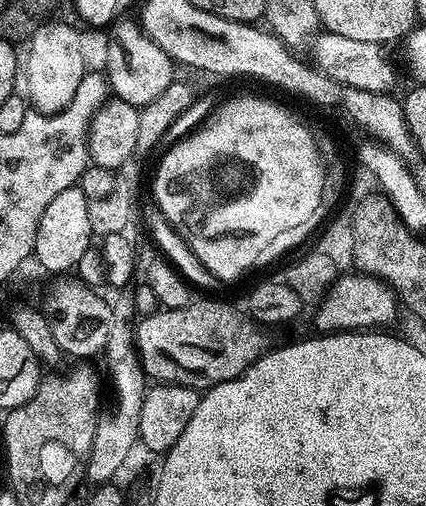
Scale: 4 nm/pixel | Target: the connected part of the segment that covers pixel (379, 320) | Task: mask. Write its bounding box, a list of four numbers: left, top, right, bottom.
[314,271,400,334]

